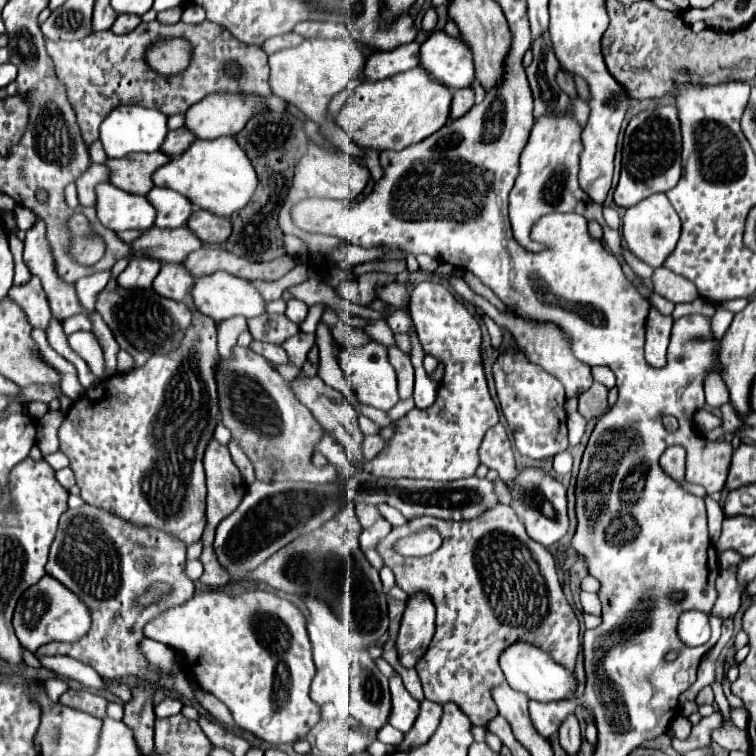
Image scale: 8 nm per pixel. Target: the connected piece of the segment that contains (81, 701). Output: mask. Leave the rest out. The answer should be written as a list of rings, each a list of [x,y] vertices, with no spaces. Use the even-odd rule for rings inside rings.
[[[68,690],[60,696],[60,702],[62,706],[68,706],[68,708],[74,708],[74,710],[82,710],[82,712],[88,712],[96,718],[106,718],[106,706],[108,706],[108,700],[100,694],[94,694],[90,690]]]

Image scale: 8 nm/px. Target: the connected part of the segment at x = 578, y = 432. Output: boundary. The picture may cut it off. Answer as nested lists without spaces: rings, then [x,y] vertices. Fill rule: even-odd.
[[[572,412],[568,416],[568,432],[570,432],[570,446],[578,444],[586,430],[586,418],[580,412]]]

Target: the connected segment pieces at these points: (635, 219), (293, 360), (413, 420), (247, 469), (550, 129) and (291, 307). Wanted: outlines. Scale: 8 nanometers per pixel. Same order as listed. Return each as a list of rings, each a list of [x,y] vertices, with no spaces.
[[[652,194],[650,198],[644,198],[638,204],[634,204],[632,208],[628,208],[624,214],[624,220],[622,220],[622,238],[624,238],[626,246],[642,262],[646,262],[652,268],[662,266],[680,238],[680,218],[672,210],[672,204],[668,202],[666,194]]]
[[[300,332],[300,334],[292,336],[292,338],[288,338],[282,344],[282,348],[288,354],[288,364],[290,366],[296,366],[296,368],[302,368],[302,364],[306,362],[308,352],[312,348],[312,344],[314,344],[314,334],[302,334]]]
[[[440,282],[416,284],[410,298],[410,316],[416,324],[424,352],[442,360],[446,364],[446,374],[438,386],[438,398],[430,408],[408,412],[394,424],[394,436],[388,440],[386,450],[370,460],[372,474],[442,482],[470,478],[481,464],[478,446],[488,428],[498,424],[497,406],[490,398],[482,368],[480,324]]]
[[[232,438],[232,440],[230,440],[230,444],[228,444],[228,448],[230,448],[232,460],[234,460],[234,464],[240,468],[240,472],[242,472],[244,480],[246,480],[248,484],[250,484],[250,482],[254,482],[254,480],[256,480],[256,478],[254,478],[254,466],[252,466],[252,462],[246,458],[246,454],[240,450],[238,440],[236,440],[236,438]]]
[[[570,108],[564,118],[558,118],[554,114],[538,118],[538,122],[532,128],[530,140],[520,156],[520,174],[516,178],[516,184],[510,192],[510,224],[514,238],[530,252],[538,252],[536,242],[530,238],[532,226],[550,212],[576,212],[588,220],[598,220],[604,228],[604,246],[614,256],[622,258],[622,240],[618,230],[610,230],[604,224],[602,208],[596,204],[590,204],[584,190],[578,186],[578,156],[582,152],[580,142],[582,128],[572,120]]]
[[[296,299],[288,300],[288,310],[286,310],[286,316],[288,316],[292,322],[300,324],[300,322],[302,322],[302,318],[306,316],[306,312],[308,312],[308,306],[306,306],[304,302],[300,302],[300,300]]]

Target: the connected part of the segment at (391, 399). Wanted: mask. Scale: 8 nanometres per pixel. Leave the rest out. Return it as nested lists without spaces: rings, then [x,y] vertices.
[[[376,340],[366,342],[366,346],[358,346],[358,348],[342,348],[340,356],[338,356],[338,364],[344,370],[352,390],[356,392],[356,398],[362,404],[368,404],[372,408],[384,410],[388,412],[396,402],[398,402],[398,390],[396,390],[396,374],[392,364],[388,362],[388,354],[386,354],[386,346],[382,346]]]

